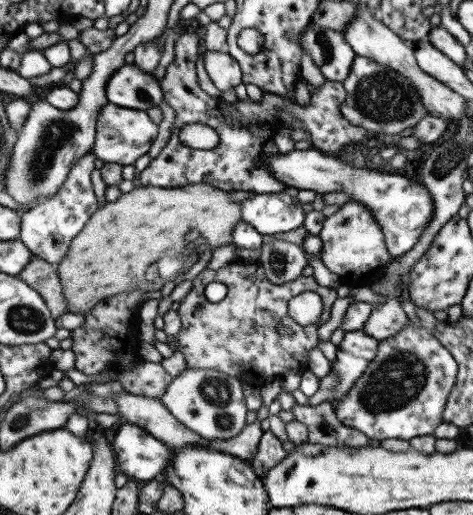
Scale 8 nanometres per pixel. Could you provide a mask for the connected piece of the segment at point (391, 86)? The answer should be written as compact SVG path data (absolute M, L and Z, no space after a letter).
M357 55L349 76L342 83L347 92L347 98L340 106L342 117L351 124L378 133L385 140L397 138L405 128L414 127L428 112L413 84L399 73L373 59Z

